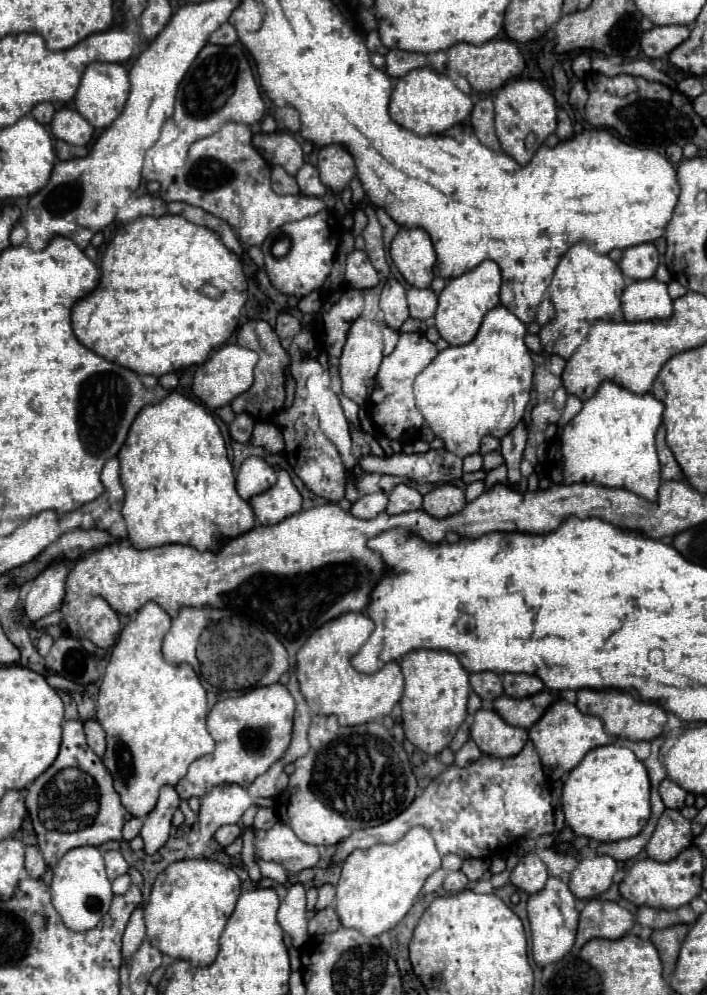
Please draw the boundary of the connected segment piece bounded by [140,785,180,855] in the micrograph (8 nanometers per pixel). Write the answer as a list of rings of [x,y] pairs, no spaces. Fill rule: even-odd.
[[[164,787],[160,791],[160,799],[154,807],[152,813],[148,813],[148,817],[144,819],[144,825],[140,829],[140,837],[144,841],[144,853],[154,855],[166,841],[170,835],[170,827],[172,827],[172,815],[180,805],[180,797],[174,791],[174,787]]]

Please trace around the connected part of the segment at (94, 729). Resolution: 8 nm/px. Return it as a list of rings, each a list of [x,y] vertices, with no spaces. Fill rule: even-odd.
[[[86,719],[84,721],[84,733],[86,733],[88,745],[94,749],[94,753],[102,757],[102,753],[106,749],[106,741],[104,741],[104,729],[100,727],[100,723],[96,723],[94,719]]]

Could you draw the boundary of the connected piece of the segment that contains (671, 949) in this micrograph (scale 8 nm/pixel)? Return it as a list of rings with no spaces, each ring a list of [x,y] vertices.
[[[672,925],[672,927],[666,927],[662,931],[652,933],[652,943],[660,951],[666,979],[670,979],[670,975],[674,973],[674,967],[678,961],[678,951],[680,951],[680,945],[682,945],[686,931],[688,931],[688,925]]]

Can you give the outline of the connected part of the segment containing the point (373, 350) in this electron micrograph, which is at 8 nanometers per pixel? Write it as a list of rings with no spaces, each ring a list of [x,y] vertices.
[[[360,317],[360,319],[356,319],[352,323],[346,345],[344,345],[344,351],[342,351],[342,357],[340,357],[340,377],[342,377],[344,395],[350,397],[352,401],[356,401],[358,405],[364,405],[368,401],[370,383],[376,377],[376,371],[378,371],[378,367],[380,367],[380,363],[384,359],[382,357],[382,347],[384,347],[382,329],[380,329],[378,321]]]

